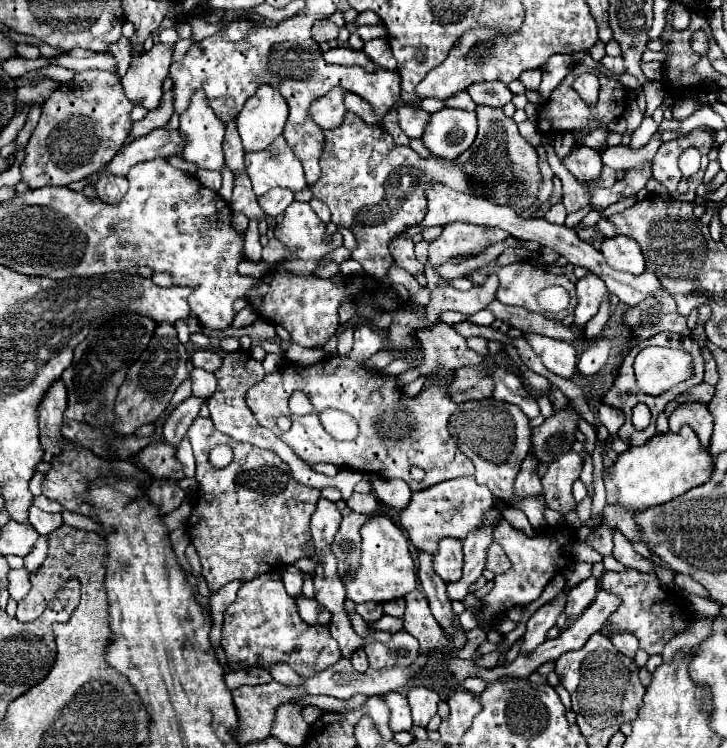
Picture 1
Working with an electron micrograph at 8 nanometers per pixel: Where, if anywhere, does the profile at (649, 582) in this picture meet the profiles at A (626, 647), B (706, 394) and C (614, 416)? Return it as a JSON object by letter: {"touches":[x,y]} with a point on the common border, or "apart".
{"A":{"touches":[630,634]},"B":"apart","C":"apart"}

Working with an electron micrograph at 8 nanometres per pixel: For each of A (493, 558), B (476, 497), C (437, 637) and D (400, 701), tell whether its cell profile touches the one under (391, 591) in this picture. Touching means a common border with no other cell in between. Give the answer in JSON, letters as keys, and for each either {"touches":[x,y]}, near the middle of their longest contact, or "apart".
{"A":"apart","B":{"touches":[405,534]},"C":{"touches":[410,591]},"D":"apart"}

